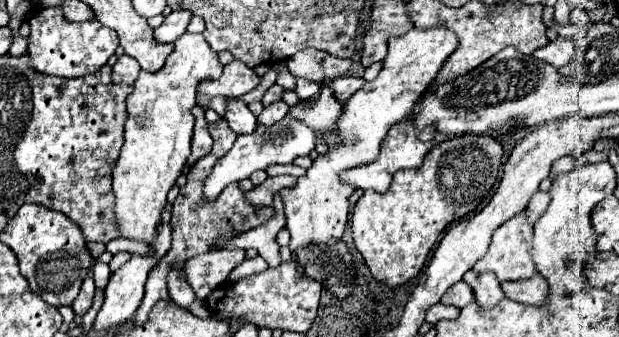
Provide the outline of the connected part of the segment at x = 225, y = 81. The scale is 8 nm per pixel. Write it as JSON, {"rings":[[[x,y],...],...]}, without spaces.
{"rings":[[[238,59],[224,67],[224,73],[214,81],[204,81],[198,85],[198,93],[206,95],[224,95],[224,97],[240,97],[252,91],[260,83],[260,77],[254,69],[246,67]]]}

